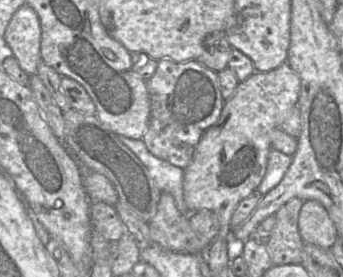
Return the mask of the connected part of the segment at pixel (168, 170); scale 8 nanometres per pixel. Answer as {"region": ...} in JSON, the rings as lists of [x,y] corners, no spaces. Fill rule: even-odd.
{"region":[[[118,135],[118,138],[145,165],[159,189],[172,195],[180,213],[187,215],[189,211],[184,200],[183,190],[184,169],[155,157],[149,152],[142,139],[130,139],[121,135]]]}

